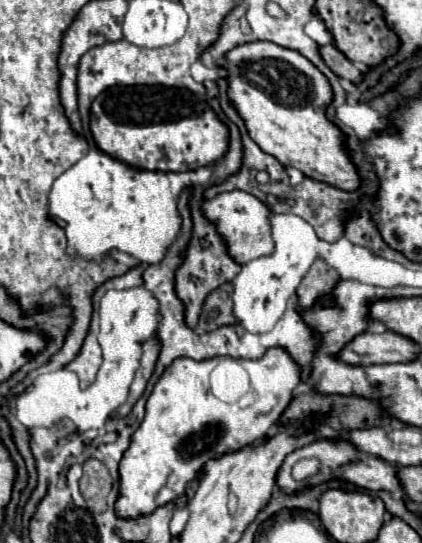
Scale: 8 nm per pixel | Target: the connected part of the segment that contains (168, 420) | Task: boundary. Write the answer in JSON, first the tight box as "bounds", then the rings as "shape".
{"bounds":[117,349,299,519],"shape":[[[269,349],[261,359],[243,363],[251,377],[251,389],[243,401],[225,403],[219,401],[209,387],[209,373],[215,365],[217,359],[193,361],[189,357],[179,357],[155,383],[153,393],[147,399],[145,419],[133,433],[119,463],[117,517],[137,519],[151,515],[157,507],[163,507],[185,493],[207,459],[261,441],[289,405],[291,391],[299,385],[299,371],[289,353],[283,349]]]}

